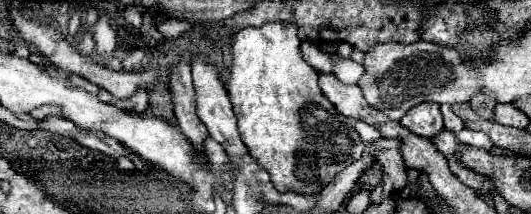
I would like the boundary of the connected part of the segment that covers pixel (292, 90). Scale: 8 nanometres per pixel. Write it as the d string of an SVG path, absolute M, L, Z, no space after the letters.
M272 22L272 24L262 24L260 28L258 28L258 26L246 26L246 28L240 28L240 30L232 32L232 36L230 36L230 66L228 66L226 90L228 90L230 102L232 102L234 114L238 116L238 128L240 128L242 140L244 140L244 144L248 146L250 154L256 158L256 162L260 162L260 166L270 174L272 184L274 184L280 192L294 190L294 192L300 192L300 194L316 194L316 192L320 192L340 170L344 170L344 166L348 166L350 160L354 160L352 150L360 150L360 156L362 156L364 144L362 144L362 138L358 136L358 132L354 130L354 120L338 114L338 110L334 108L334 104L332 104L332 102L322 94L322 90L318 88L318 72L316 72L310 64L306 64L306 60L302 58L300 44L302 44L302 42L300 42L300 38L298 38L298 26L292 24L292 22Z

